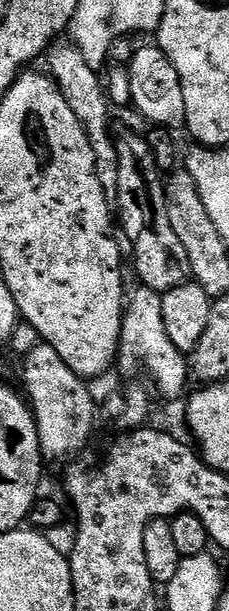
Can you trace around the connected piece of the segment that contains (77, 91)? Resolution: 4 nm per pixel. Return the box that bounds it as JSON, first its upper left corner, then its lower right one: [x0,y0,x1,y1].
[46,44,120,191]

